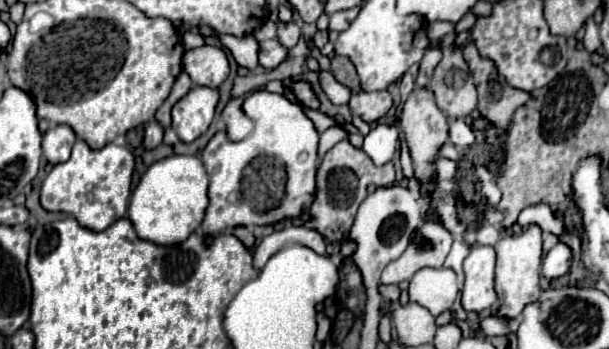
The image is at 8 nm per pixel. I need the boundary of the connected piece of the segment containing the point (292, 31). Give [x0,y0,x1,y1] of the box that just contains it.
[278,23,300,49]

